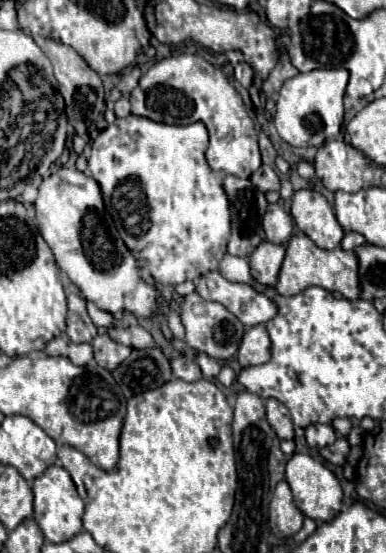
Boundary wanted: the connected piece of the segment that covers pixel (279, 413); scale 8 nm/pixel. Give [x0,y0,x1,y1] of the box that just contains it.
[267,399,293,439]

